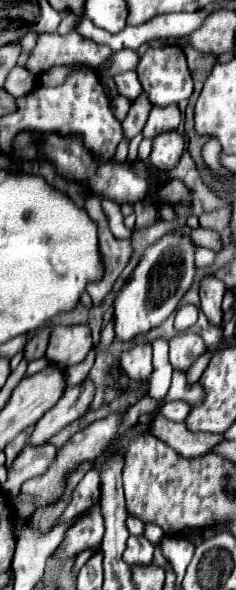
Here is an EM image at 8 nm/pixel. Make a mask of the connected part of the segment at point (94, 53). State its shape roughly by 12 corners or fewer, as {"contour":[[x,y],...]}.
{"contour":[[75,31],[37,37],[25,67],[103,65],[111,53]]}

